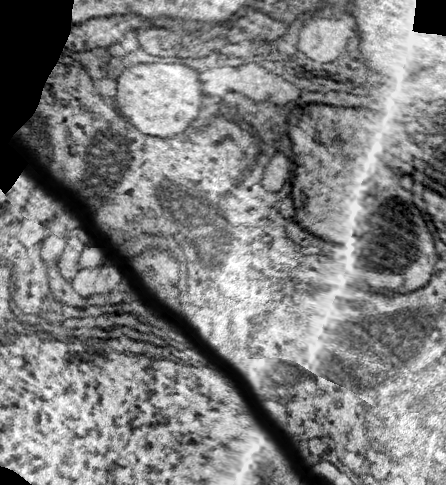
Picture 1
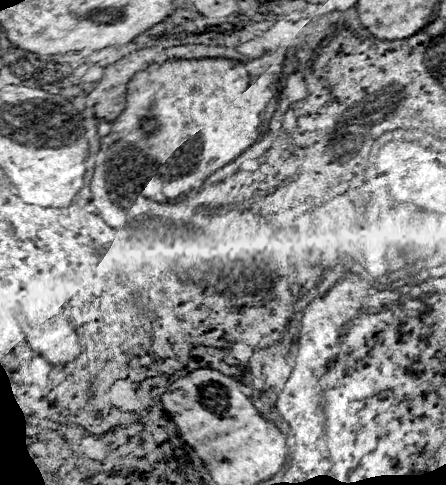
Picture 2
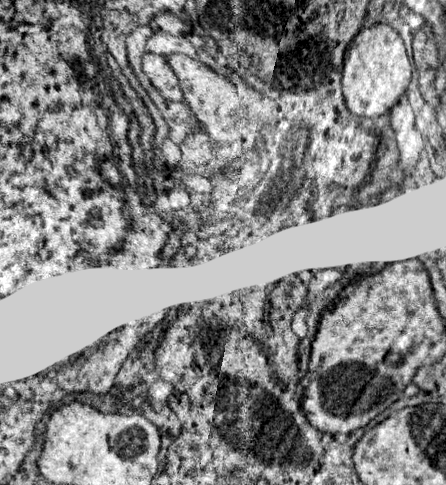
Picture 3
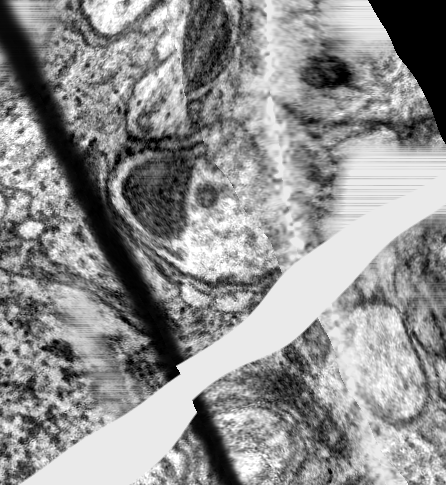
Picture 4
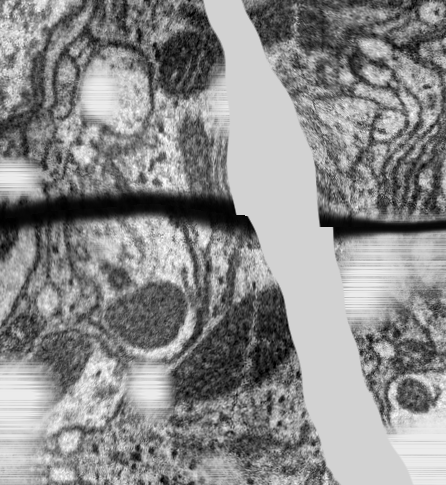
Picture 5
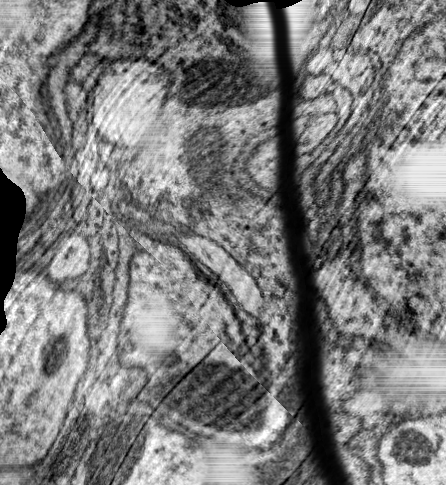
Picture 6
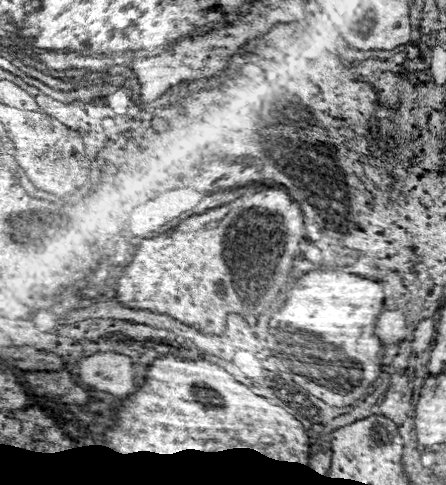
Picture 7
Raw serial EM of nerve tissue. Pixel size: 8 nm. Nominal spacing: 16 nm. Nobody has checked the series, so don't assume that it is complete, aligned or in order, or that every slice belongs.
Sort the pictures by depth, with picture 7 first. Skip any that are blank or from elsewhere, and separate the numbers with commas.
7, 6, 5, 4, 3, 2, 1

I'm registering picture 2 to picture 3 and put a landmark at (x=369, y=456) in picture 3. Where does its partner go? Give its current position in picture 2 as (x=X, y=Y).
(x=58, y=190)

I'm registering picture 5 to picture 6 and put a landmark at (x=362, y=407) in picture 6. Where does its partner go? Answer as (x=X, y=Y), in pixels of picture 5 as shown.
(x=381, y=350)

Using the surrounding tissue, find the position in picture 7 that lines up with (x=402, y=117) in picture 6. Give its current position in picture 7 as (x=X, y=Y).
(x=14, y=18)

